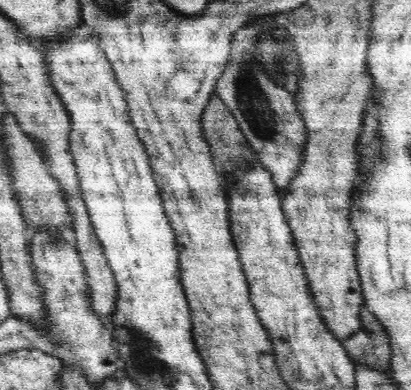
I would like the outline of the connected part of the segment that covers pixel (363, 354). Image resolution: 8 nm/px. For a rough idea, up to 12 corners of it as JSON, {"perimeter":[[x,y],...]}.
{"perimeter":[[363,305],[361,330],[342,341],[352,362],[390,373],[391,345]]}

